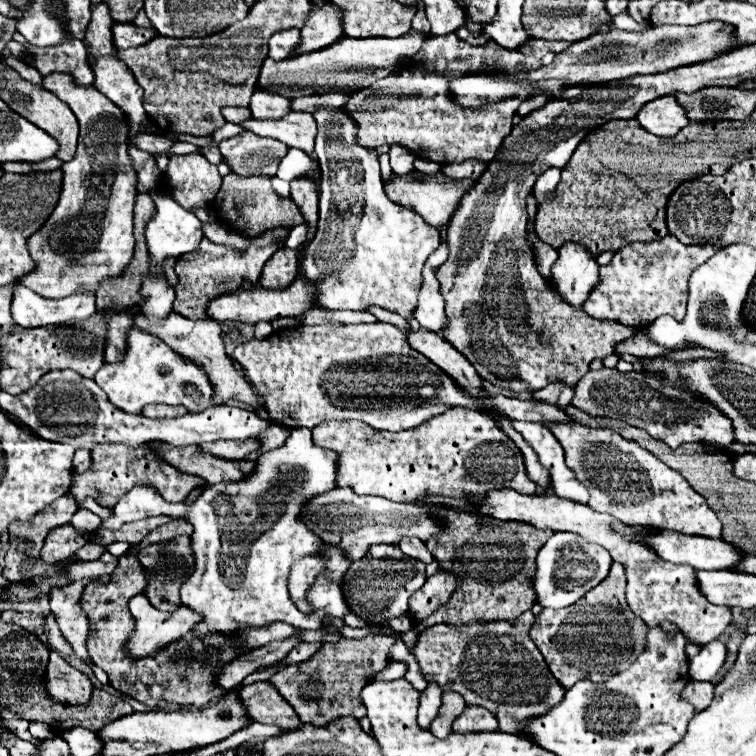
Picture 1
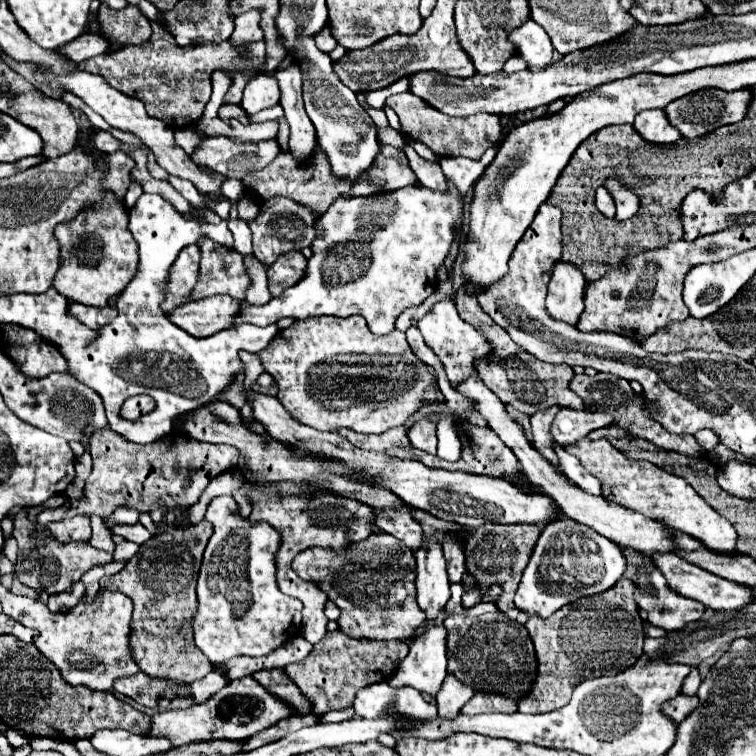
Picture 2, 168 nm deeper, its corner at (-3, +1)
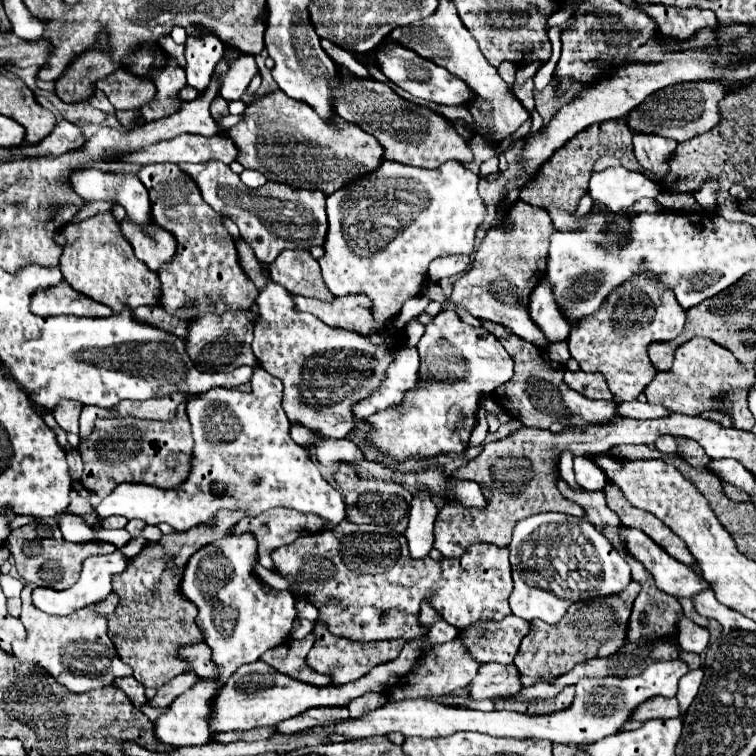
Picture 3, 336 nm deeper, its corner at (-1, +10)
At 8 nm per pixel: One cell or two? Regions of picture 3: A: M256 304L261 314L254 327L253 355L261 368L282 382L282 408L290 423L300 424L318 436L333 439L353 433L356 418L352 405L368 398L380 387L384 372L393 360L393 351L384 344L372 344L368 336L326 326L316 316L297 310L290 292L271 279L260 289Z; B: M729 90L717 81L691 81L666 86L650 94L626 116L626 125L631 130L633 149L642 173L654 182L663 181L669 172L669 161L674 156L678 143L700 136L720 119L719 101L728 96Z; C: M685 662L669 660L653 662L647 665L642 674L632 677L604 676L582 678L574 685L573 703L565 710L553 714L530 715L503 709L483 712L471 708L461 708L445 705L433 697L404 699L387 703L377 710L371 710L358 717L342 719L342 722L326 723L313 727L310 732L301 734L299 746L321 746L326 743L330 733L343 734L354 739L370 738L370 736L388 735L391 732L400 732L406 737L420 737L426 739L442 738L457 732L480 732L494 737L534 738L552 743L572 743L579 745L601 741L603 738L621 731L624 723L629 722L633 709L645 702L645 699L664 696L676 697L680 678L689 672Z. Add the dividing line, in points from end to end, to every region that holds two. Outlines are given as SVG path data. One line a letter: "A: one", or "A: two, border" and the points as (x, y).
A: one
B: two, border (632, 133), (659, 134), (673, 139), (677, 143)
C: one

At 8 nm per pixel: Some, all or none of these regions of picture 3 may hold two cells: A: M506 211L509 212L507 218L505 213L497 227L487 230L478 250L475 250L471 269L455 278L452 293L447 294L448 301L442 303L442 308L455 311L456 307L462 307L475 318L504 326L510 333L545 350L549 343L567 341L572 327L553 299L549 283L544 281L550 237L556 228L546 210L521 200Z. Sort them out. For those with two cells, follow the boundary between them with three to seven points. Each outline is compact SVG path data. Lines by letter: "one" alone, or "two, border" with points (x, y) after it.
A: two, border (543, 279), (531, 290), (528, 296), (528, 315), (548, 343)

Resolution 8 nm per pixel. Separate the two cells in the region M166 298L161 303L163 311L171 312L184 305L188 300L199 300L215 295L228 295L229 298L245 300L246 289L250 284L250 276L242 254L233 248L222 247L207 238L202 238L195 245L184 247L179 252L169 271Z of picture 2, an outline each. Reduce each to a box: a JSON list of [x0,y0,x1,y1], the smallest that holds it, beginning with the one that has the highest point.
[[190,238,250,300],[161,244,199,311]]

